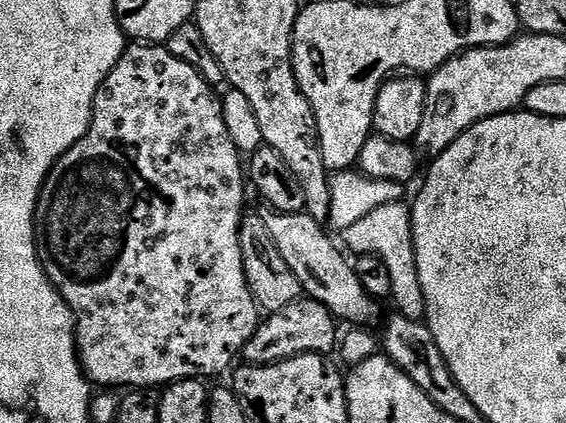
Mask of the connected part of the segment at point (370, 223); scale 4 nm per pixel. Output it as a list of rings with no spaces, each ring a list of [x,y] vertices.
[[[400,201],[381,205],[381,209],[373,209],[366,217],[361,217],[357,225],[349,225],[349,229],[341,232],[341,243],[348,252],[356,251],[356,256],[373,255],[382,261],[385,269],[389,269],[391,278],[391,294],[393,303],[399,306],[398,314],[405,319],[416,321],[424,318],[423,290],[417,273],[415,246],[411,232],[411,213],[406,202]]]

